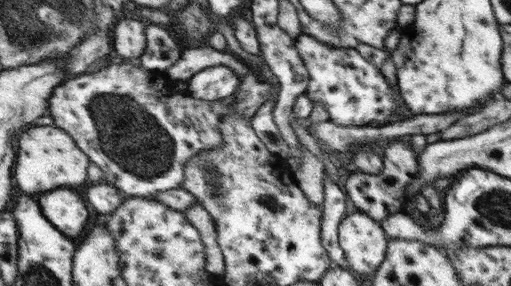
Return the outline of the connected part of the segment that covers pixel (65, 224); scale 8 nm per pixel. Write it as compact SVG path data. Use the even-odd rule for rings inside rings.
M63 187L38 196L43 206L43 213L58 229L73 239L86 231L90 209L82 193L70 187Z

